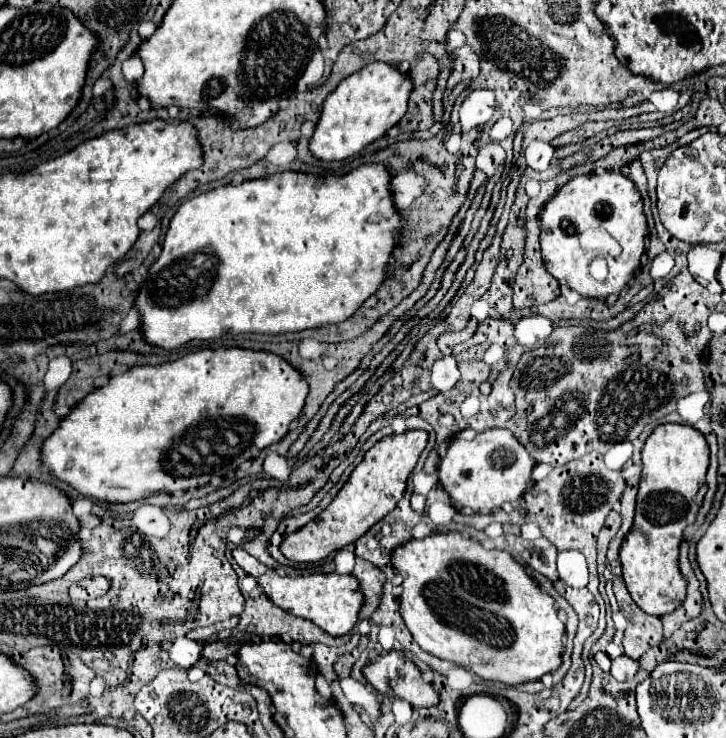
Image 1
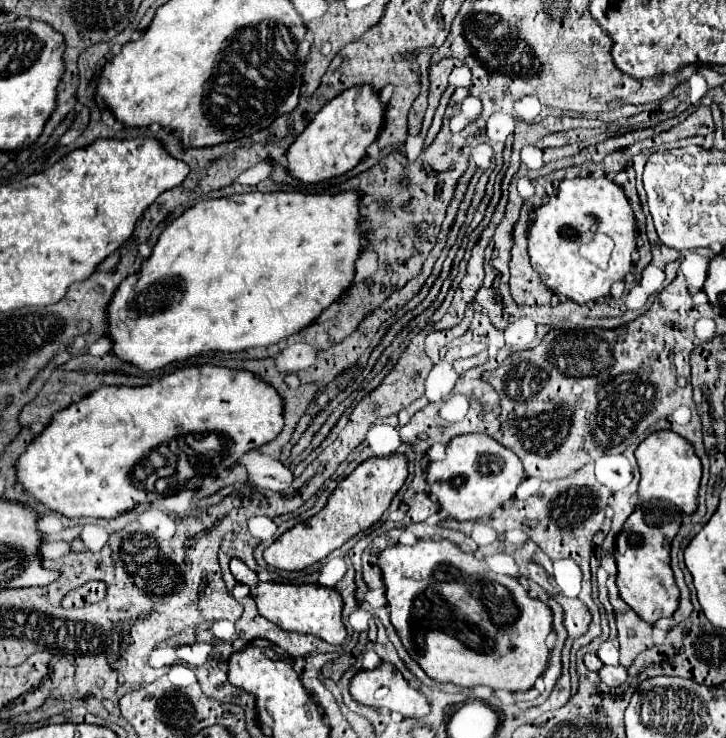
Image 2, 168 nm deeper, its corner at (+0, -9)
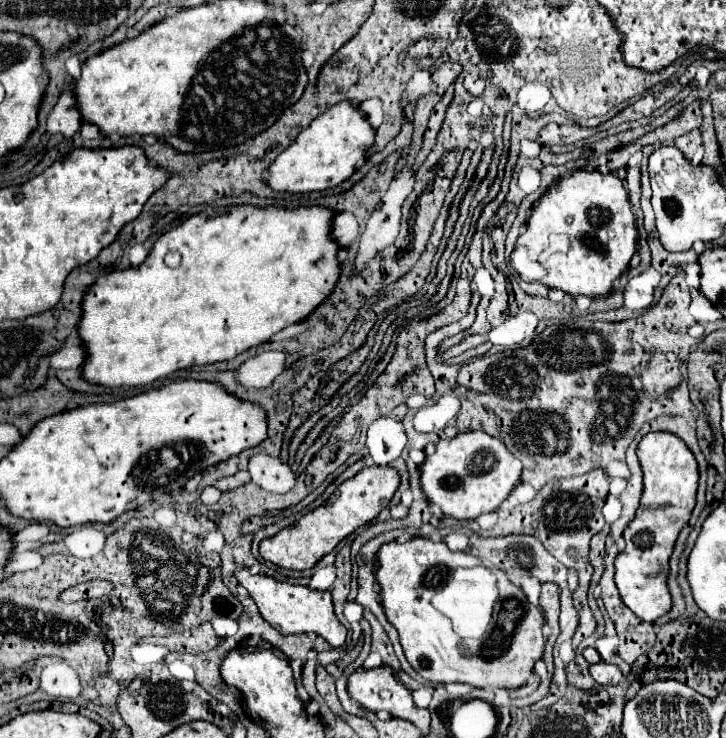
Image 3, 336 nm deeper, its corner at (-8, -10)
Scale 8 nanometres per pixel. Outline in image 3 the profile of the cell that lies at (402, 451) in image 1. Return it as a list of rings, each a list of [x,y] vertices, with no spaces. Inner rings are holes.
[[[389,466],[363,468],[357,476],[337,486],[337,490],[331,494],[331,498],[323,506],[301,516],[293,526],[283,528],[275,536],[261,540],[259,554],[265,560],[287,570],[309,570],[327,552],[331,552],[343,538],[347,538],[359,526],[371,522],[385,506],[389,506],[389,500],[393,498],[397,486],[399,486],[397,470]]]

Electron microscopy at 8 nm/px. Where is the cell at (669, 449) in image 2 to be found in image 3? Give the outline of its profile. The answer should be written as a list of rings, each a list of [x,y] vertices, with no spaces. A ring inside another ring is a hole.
[[[669,432],[645,434],[637,446],[637,458],[643,472],[643,494],[633,522],[623,532],[625,550],[621,550],[615,558],[613,580],[623,604],[629,610],[645,622],[655,622],[671,610],[671,596],[667,588],[669,556],[695,506],[699,470],[687,444]]]

